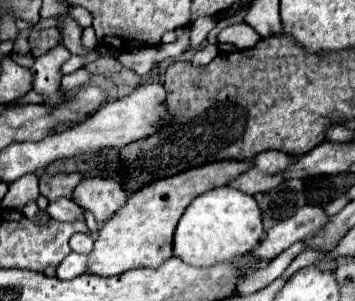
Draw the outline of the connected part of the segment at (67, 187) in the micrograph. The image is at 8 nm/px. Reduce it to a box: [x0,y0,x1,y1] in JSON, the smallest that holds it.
[40,173,80,201]

